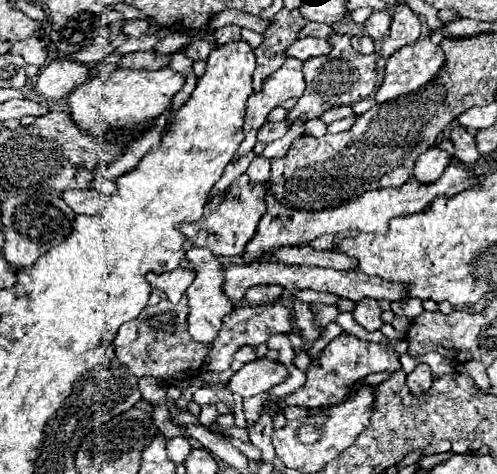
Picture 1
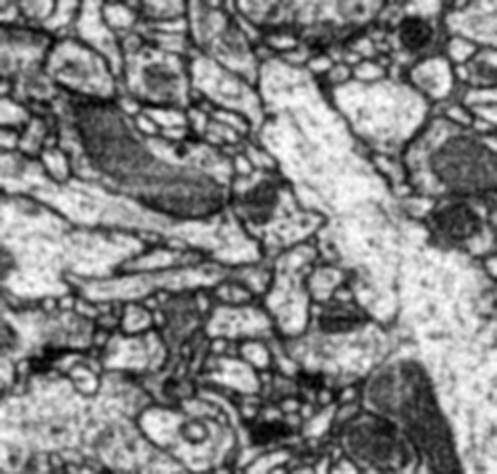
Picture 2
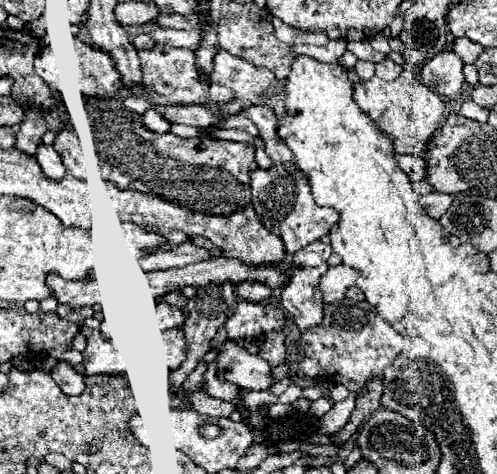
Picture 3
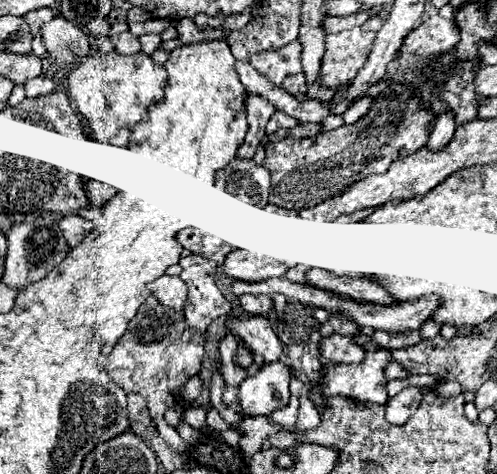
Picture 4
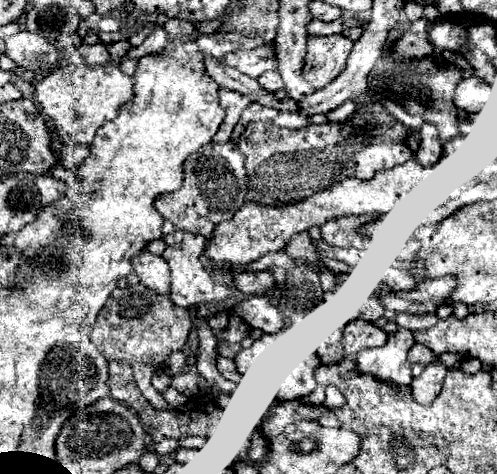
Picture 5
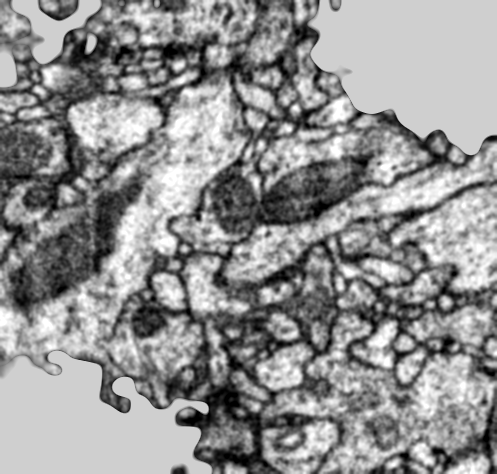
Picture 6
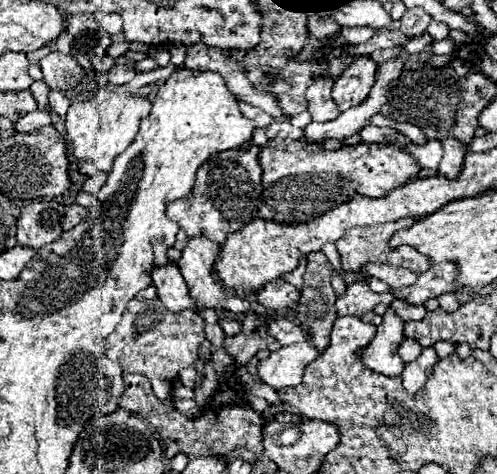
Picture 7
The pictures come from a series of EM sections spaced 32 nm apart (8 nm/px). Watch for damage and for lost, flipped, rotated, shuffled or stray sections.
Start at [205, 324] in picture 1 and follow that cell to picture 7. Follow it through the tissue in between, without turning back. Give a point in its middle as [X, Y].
[198, 259]

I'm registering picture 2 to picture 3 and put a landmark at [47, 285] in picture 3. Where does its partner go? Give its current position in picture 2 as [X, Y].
[61, 283]

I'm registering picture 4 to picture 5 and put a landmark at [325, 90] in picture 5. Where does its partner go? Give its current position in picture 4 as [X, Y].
[345, 89]

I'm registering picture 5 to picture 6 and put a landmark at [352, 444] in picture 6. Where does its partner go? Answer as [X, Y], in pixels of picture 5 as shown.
[368, 460]

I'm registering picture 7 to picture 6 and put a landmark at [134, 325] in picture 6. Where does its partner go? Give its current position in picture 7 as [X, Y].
[137, 322]

